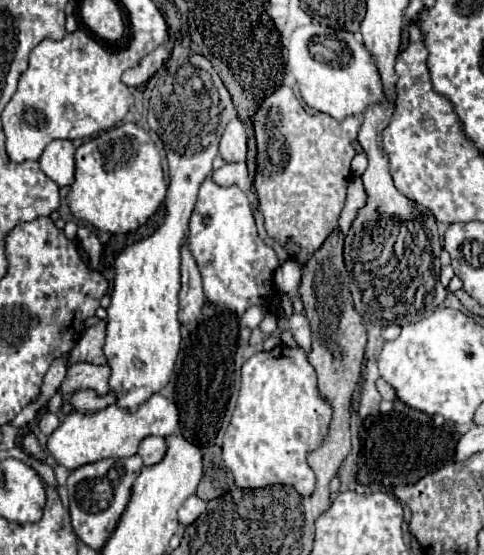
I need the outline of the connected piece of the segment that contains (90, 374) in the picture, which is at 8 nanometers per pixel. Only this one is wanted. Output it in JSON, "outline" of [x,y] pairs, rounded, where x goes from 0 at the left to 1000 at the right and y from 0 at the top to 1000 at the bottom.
{"outline":[[[184,652],[147,656],[138,667],[138,677],[126,692],[130,721],[138,721],[147,714],[147,706],[159,699],[167,699],[167,703],[192,699],[192,703],[200,703],[200,710],[221,710],[225,677],[229,677],[229,663],[221,656],[209,656],[209,659],[196,659]]]}

